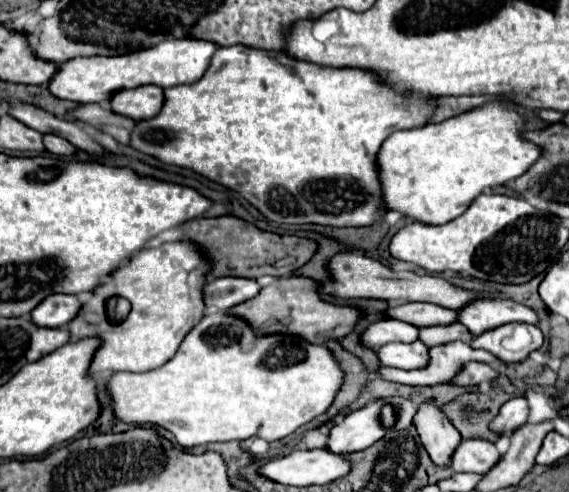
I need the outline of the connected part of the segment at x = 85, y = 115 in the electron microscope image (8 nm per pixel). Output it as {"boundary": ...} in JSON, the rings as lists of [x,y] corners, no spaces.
{"boundary":[[[86,104],[86,106],[80,106],[74,116],[82,122],[88,122],[92,124],[94,128],[110,134],[112,138],[116,138],[118,142],[122,144],[128,144],[130,142],[130,134],[136,126],[136,122],[132,122],[130,118],[126,116],[118,116],[116,112],[100,106],[100,104]]]}

